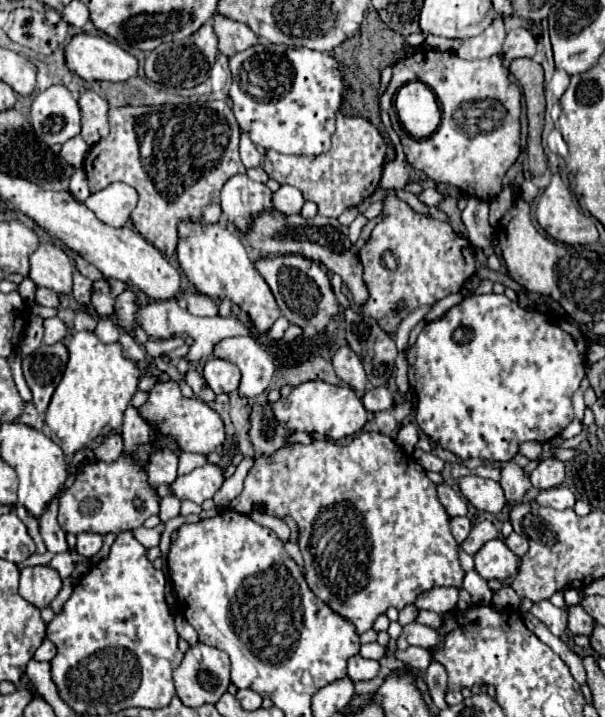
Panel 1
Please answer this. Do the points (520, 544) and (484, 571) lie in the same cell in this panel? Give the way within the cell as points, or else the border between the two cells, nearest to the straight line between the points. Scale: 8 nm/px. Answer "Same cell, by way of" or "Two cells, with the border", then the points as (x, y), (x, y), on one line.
Two cells, with the border (505, 540), (505, 544), (518, 557), (521, 558)

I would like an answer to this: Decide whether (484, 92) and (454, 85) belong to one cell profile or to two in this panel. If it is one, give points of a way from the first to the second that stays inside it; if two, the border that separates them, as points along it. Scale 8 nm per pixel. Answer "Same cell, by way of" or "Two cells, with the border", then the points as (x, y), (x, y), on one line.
Same cell, by way of (466, 91)

